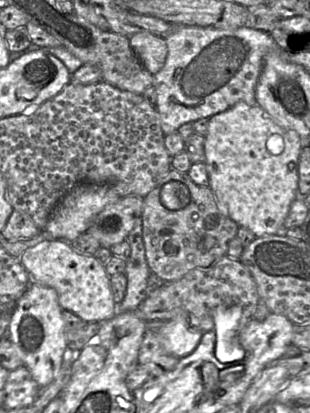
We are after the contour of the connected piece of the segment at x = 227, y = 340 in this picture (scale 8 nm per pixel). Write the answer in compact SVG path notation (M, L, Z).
M240 304L218 309L214 318L216 334L215 356L221 363L239 362L245 351L239 344L241 330L250 321Z

